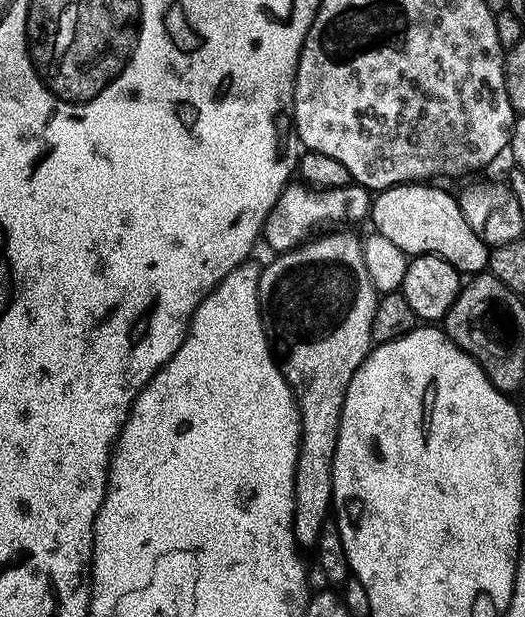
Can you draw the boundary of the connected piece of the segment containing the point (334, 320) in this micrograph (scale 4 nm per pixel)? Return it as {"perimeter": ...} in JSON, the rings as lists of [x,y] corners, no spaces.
{"perimeter":[[[330,230],[315,235],[292,250],[277,253],[274,261],[262,268],[258,279],[258,305],[266,338],[272,342],[272,351],[288,386],[294,392],[302,419],[302,437],[294,475],[294,537],[302,546],[317,545],[332,512],[332,466],[336,458],[336,442],[340,438],[344,398],[348,394],[352,374],[360,370],[364,358],[370,353],[372,314],[376,314],[376,302],[380,295],[374,289],[372,278],[368,278],[368,266],[364,266],[362,240],[350,232],[353,231]]]}

